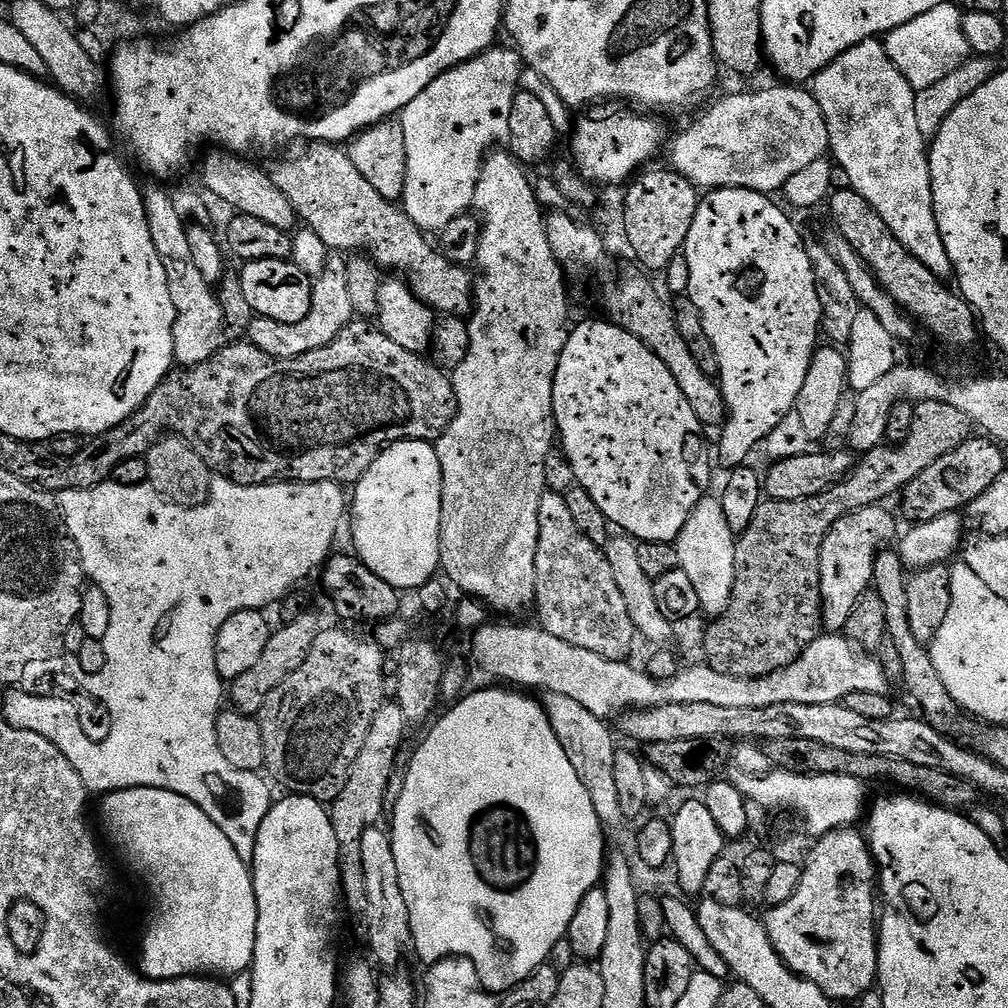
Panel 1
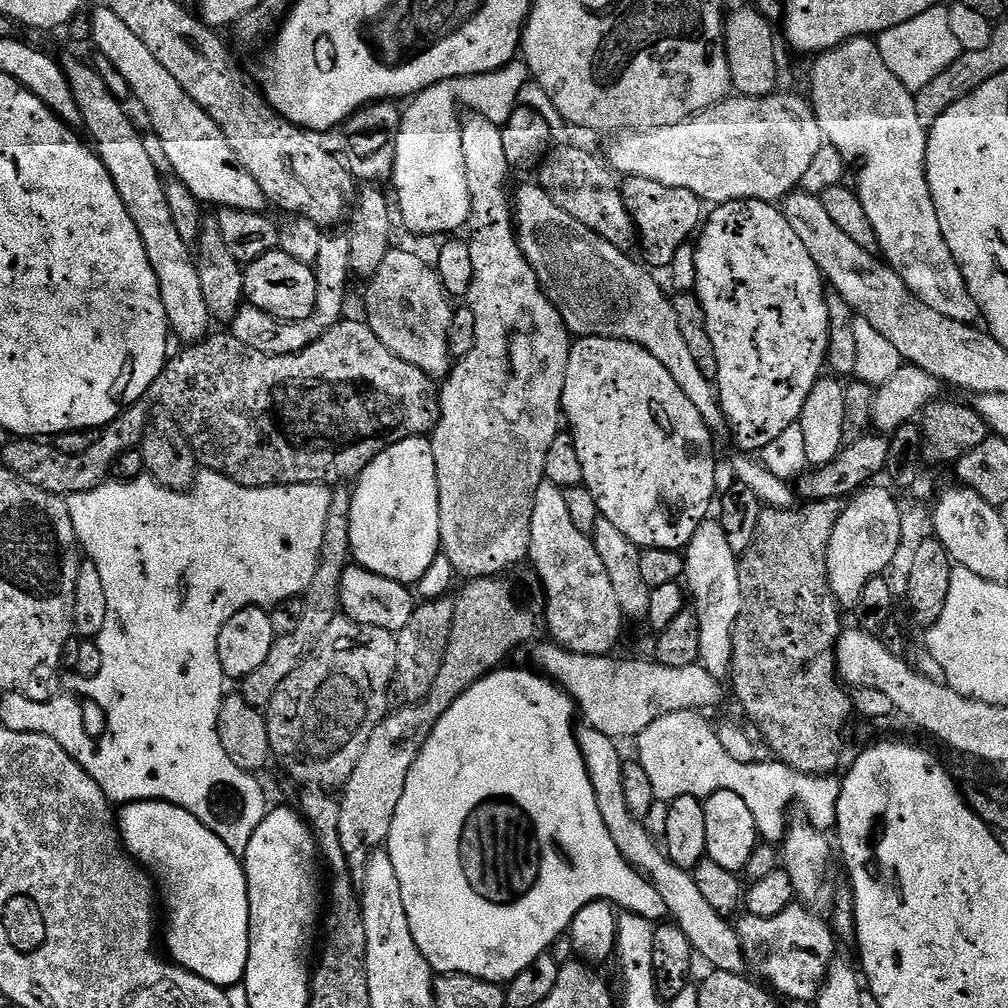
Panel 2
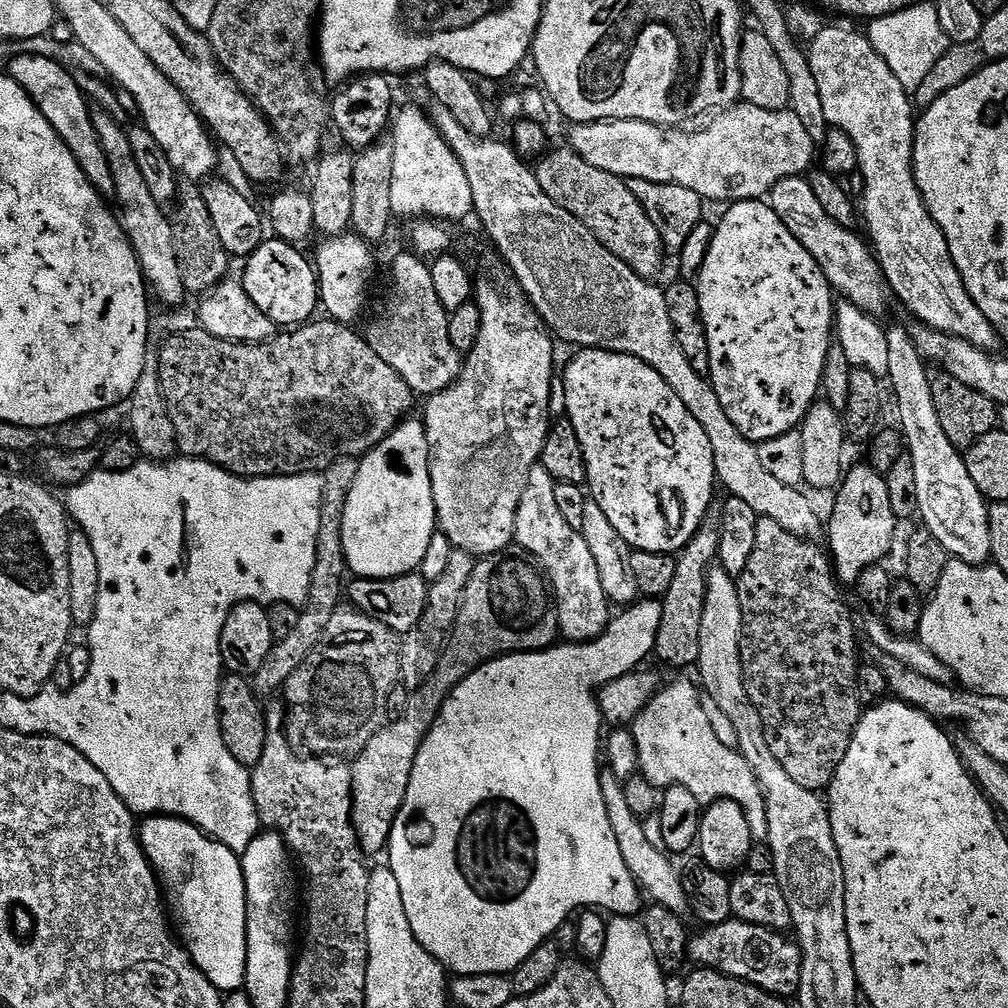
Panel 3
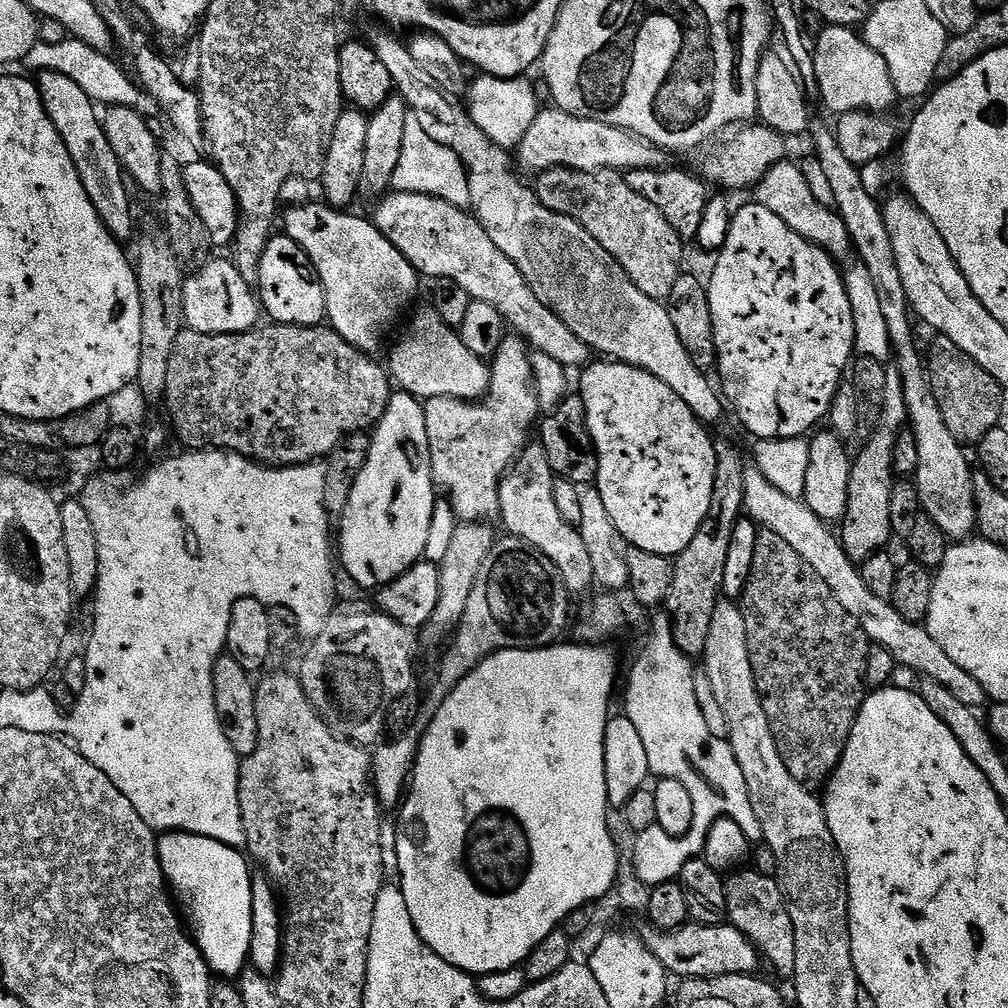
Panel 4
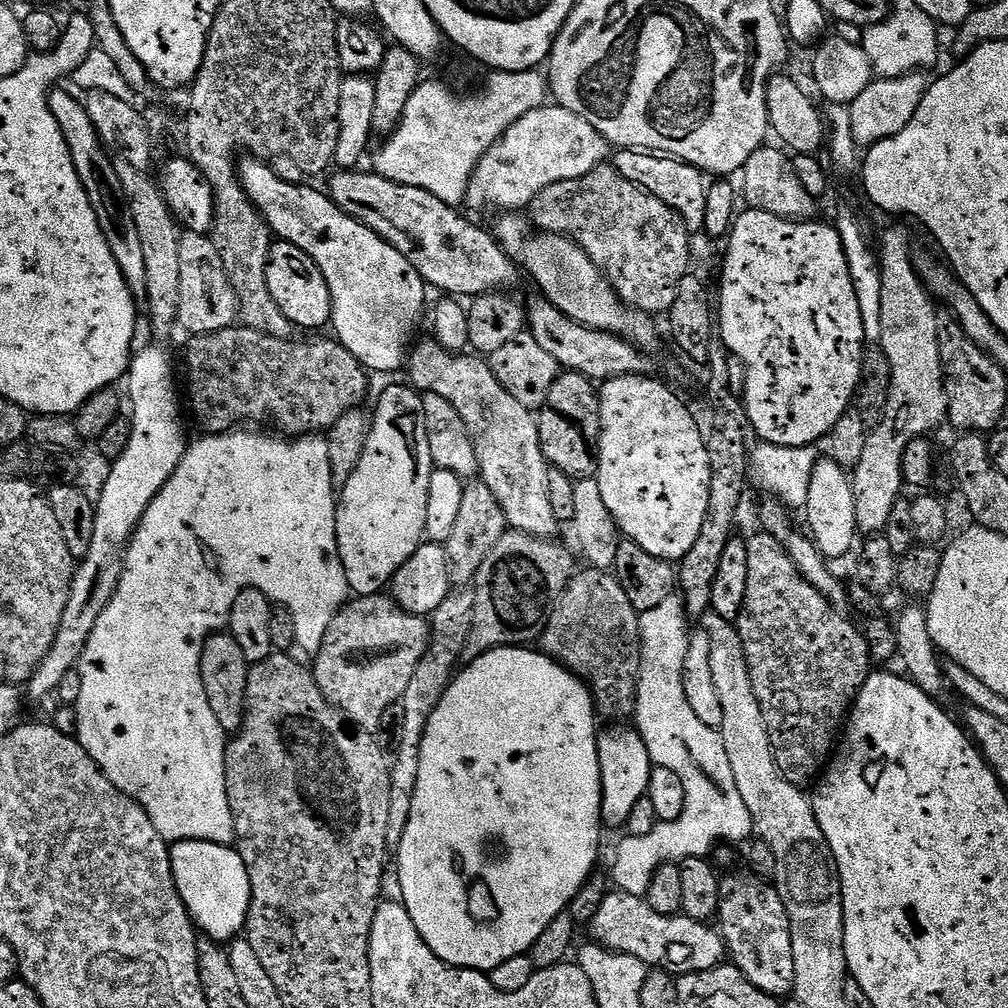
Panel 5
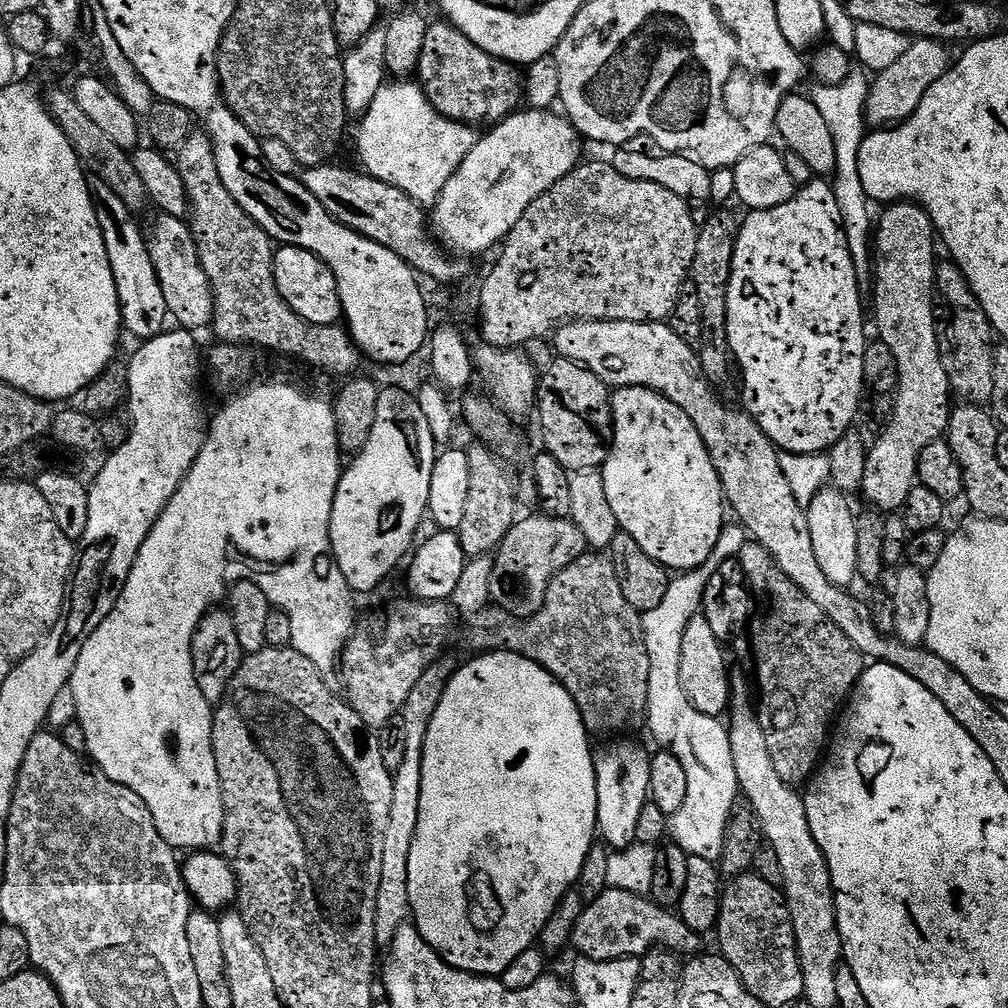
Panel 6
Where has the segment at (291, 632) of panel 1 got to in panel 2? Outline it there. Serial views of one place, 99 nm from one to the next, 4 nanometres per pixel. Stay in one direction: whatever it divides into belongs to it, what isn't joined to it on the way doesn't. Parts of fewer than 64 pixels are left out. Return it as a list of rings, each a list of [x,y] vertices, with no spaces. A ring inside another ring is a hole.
[[[340,486],[333,491],[330,498],[330,514],[326,514],[326,530],[322,534],[320,561],[314,570],[314,578],[310,582],[308,591],[302,597],[304,613],[298,630],[294,630],[294,634],[277,636],[276,641],[272,644],[270,654],[266,654],[266,662],[262,662],[262,666],[258,666],[258,670],[254,670],[254,674],[250,674],[239,685],[239,695],[244,696],[246,702],[250,702],[250,706],[261,710],[267,709],[278,686],[282,686],[282,682],[286,682],[286,678],[290,678],[290,674],[294,674],[294,670],[298,670],[298,666],[302,666],[305,658],[316,649],[316,643],[320,641],[322,634],[326,634],[326,626],[330,626],[330,622],[336,619],[340,612],[340,583],[342,574],[350,566],[352,551],[350,522],[348,521],[352,494],[351,487]]]

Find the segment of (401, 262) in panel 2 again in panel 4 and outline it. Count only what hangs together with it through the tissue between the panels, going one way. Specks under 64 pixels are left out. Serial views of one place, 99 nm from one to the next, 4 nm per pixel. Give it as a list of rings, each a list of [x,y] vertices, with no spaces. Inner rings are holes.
[[[424,306],[414,312],[411,313],[412,321],[409,322],[404,337],[393,346],[392,353],[386,359],[391,379],[403,391],[421,401],[443,396],[469,402],[483,400],[492,377],[485,357],[473,354],[463,344],[459,331],[442,322],[442,314],[438,314],[438,310]]]

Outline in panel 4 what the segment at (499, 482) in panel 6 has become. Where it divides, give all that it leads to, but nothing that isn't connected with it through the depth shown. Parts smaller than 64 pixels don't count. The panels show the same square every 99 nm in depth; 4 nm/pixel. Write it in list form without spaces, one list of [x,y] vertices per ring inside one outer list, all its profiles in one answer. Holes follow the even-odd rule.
[[[484,522],[457,523],[446,558],[442,558],[438,566],[438,606],[434,606],[434,614],[430,614],[418,632],[418,640],[423,647],[424,644],[428,648],[436,648],[440,643],[443,645],[460,627],[460,619],[466,614],[466,602],[470,602],[474,582],[478,582],[478,570],[482,570],[482,562],[486,562],[494,543],[494,535],[488,527]]]

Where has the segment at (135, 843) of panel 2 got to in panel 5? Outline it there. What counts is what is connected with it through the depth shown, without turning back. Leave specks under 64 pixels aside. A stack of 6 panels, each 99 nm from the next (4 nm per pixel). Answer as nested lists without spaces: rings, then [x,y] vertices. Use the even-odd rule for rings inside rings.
[[[177,840],[170,851],[174,882],[193,925],[209,940],[231,942],[237,939],[248,923],[252,891],[246,866],[235,847],[205,840]]]

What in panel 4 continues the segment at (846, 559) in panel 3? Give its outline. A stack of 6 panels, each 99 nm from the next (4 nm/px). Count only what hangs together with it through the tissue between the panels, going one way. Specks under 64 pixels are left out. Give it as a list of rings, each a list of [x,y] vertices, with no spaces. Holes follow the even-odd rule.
[[[892,370],[886,378],[886,402],[882,402],[882,418],[878,418],[878,426],[865,439],[868,441],[865,442],[864,449],[857,456],[855,453],[852,460],[848,501],[843,521],[838,528],[838,539],[844,546],[844,553],[853,562],[863,562],[874,553],[887,549],[888,540],[893,539],[890,526],[890,494],[894,483],[894,442],[898,442],[907,424],[908,407],[902,378],[899,372]]]

